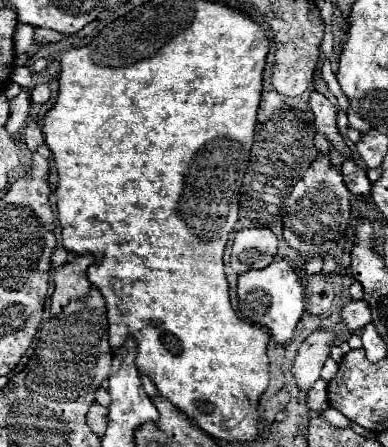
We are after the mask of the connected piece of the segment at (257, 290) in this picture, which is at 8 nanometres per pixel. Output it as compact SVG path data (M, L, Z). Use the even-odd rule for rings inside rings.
M283 258L271 262L267 268L243 272L237 280L237 298L239 298L239 312L249 322L271 330L271 336L277 344L285 344L287 340L291 340L295 326L305 312L303 284L295 274L295 268Z

